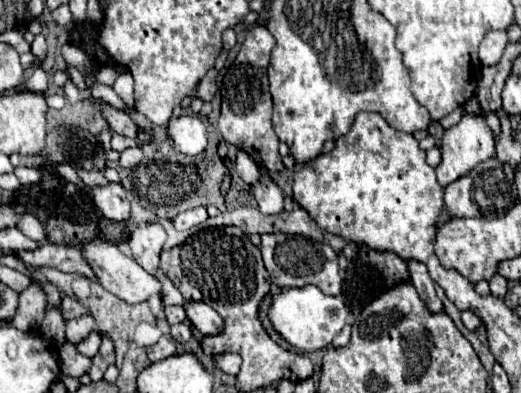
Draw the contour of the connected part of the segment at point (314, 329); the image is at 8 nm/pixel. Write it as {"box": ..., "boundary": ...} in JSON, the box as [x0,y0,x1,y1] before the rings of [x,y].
{"box":[270,285,348,351],"boundary":[[[308,285],[304,289],[286,289],[280,295],[272,299],[270,307],[270,321],[274,323],[274,329],[294,347],[300,351],[320,351],[328,347],[338,331],[346,325],[346,315],[348,309],[342,299],[338,297],[328,297],[320,293],[314,285]]]}

